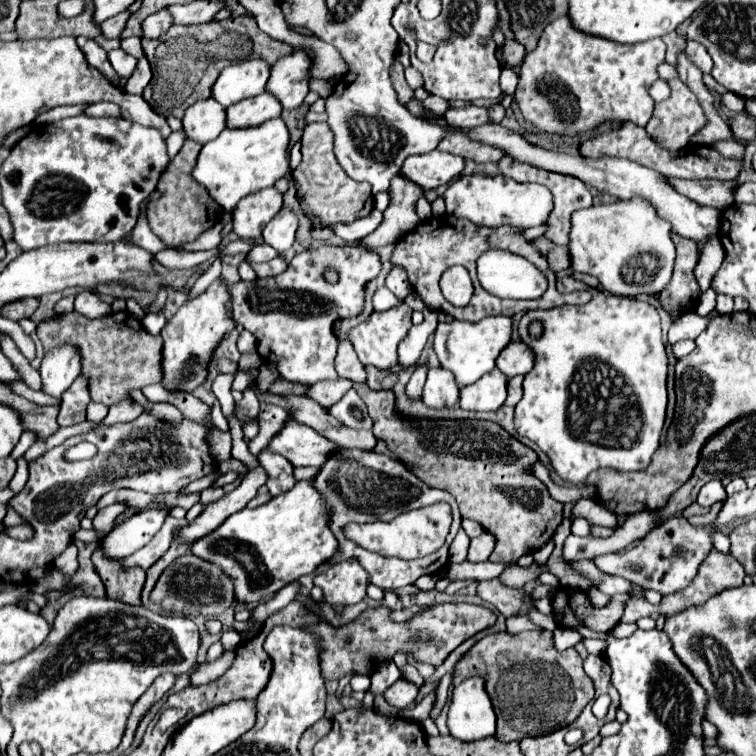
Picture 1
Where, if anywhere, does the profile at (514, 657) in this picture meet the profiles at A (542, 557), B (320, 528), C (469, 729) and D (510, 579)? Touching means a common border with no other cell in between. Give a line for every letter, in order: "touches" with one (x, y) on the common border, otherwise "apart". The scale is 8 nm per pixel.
A: apart
B: apart
C: touches (487, 695)
D: apart

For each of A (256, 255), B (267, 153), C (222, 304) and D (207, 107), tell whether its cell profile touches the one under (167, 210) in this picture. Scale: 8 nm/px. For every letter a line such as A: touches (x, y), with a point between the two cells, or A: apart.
A: apart
B: touches (201, 184)
C: apart
D: touches (194, 141)

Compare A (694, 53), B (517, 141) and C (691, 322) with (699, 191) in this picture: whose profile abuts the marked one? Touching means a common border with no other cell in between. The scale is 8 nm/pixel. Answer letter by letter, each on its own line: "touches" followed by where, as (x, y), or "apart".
A: apart
B: touches (691, 198)
C: apart

